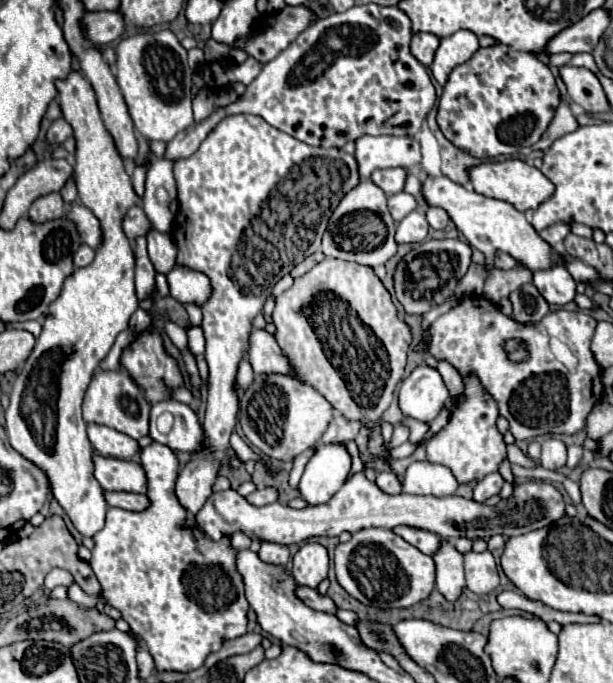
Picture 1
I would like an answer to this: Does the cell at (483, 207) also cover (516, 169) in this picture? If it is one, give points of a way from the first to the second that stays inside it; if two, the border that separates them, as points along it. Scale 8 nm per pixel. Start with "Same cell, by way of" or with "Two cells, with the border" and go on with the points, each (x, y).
Two cells, with the border (470, 188), (474, 189), (478, 194), (482, 194), (482, 196), (509, 202), (516, 210), (527, 214)

